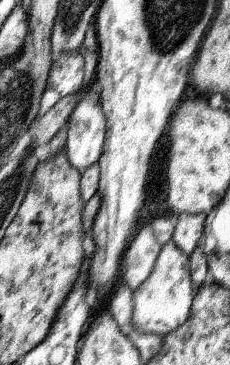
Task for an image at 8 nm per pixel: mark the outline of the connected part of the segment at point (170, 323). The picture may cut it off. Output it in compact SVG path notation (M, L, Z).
M169 239L162 246L151 274L132 291L132 326L144 335L163 337L169 334L187 320L196 291L191 278L190 257Z

